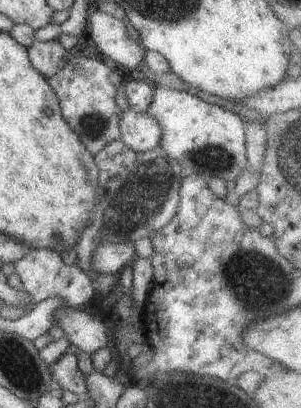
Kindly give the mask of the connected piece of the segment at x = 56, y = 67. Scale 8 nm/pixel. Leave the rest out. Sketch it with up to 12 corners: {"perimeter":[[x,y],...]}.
{"perimeter":[[53,40],[27,48],[35,70],[45,78],[67,62],[67,50]]}

